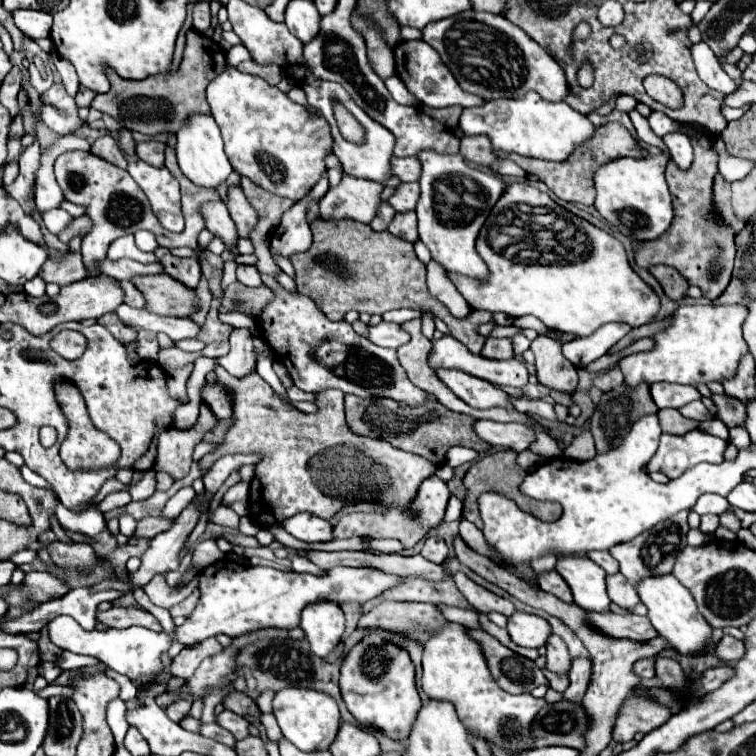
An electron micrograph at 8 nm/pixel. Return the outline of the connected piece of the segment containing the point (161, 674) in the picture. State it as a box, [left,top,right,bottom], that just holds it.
[47,615,171,697]

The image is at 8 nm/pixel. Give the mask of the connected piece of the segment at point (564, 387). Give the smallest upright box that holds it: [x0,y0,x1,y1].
[531,335,577,395]

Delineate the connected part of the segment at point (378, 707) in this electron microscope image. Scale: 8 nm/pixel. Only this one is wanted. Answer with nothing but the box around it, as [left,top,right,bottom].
[339,631,423,741]

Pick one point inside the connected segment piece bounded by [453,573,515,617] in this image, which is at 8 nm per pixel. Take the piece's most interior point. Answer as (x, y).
(482, 599)

